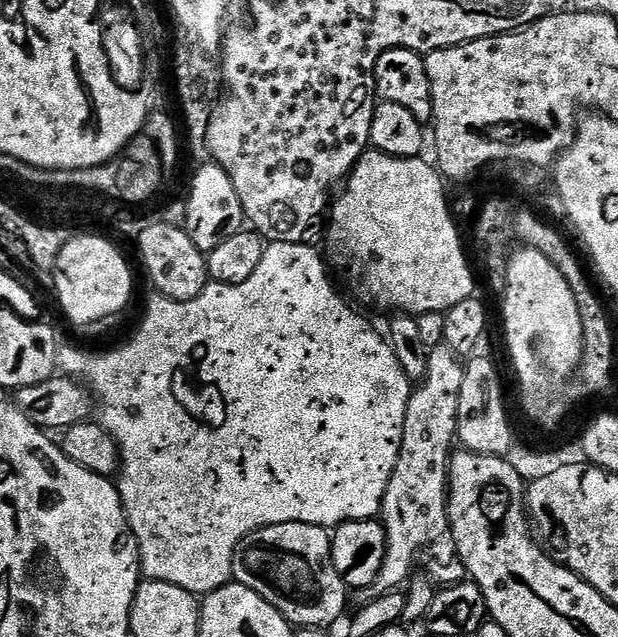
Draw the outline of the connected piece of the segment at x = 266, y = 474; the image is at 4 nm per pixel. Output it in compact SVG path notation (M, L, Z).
M270 242L264 248L257 271L253 271L245 283L209 283L201 295L188 301L174 301L155 295L148 303L147 314L131 341L108 353L79 354L71 349L62 354L62 368L64 365L68 374L82 378L87 389L94 394L98 420L116 443L121 458L121 468L117 473L119 498L127 512L129 527L139 544L139 567L146 580L173 583L190 593L206 595L232 580L231 564L235 548L258 529L281 523L338 527L347 521L369 521L380 516L383 496L401 451L405 411L413 382L405 375L401 363L397 363L390 340L339 298L338 291L331 286L332 274L325 264L324 254L320 250L319 253L311 243Z

